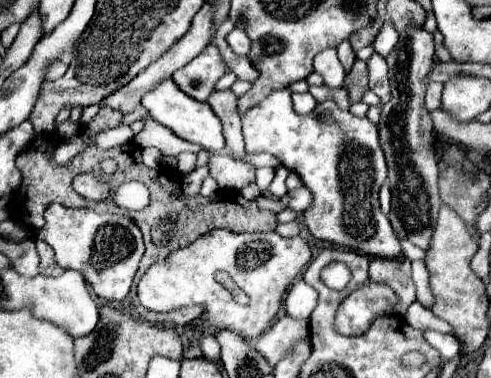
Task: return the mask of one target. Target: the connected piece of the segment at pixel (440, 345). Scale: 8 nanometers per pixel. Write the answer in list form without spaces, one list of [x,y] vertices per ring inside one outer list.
[[[425,330],[423,331],[424,338],[428,343],[436,348],[442,354],[442,362],[450,362],[456,354],[458,354],[458,340],[452,334],[442,334],[442,332]]]

